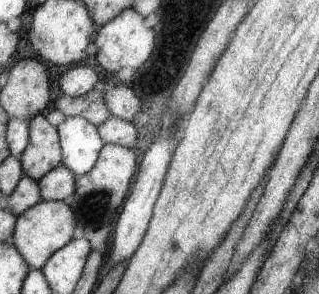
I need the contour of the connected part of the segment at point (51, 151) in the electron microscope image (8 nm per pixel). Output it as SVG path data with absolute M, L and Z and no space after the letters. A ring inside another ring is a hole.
M36 115L35 118L30 119L29 145L19 156L24 173L36 180L43 178L49 171L55 170L57 166L63 163L59 131L57 127L49 123L46 115Z

